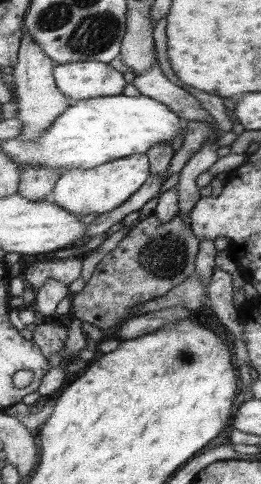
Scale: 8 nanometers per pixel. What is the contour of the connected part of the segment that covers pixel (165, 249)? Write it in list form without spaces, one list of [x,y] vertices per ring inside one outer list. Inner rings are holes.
[[[155,215],[143,219],[139,225],[135,225],[125,237],[123,241],[113,247],[95,267],[95,271],[91,273],[89,281],[85,283],[85,287],[75,293],[71,297],[71,315],[75,319],[79,319],[81,323],[91,323],[101,331],[107,331],[111,327],[117,327],[119,323],[125,323],[125,315],[133,309],[139,307],[145,301],[153,301],[157,297],[163,297],[167,291],[171,291],[173,287],[177,287],[179,283],[183,283],[185,279],[189,279],[193,275],[193,265],[195,265],[195,257],[199,251],[199,239],[191,233],[189,229],[189,215],[187,217],[173,217],[173,221],[169,223],[161,223]]]

